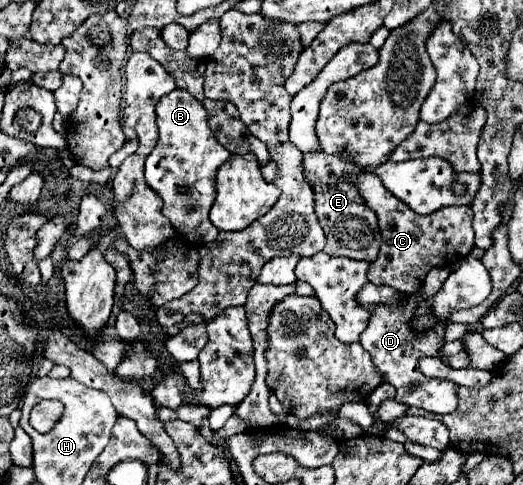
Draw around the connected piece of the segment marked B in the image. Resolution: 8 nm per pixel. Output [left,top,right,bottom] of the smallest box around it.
[146,89,232,243]

